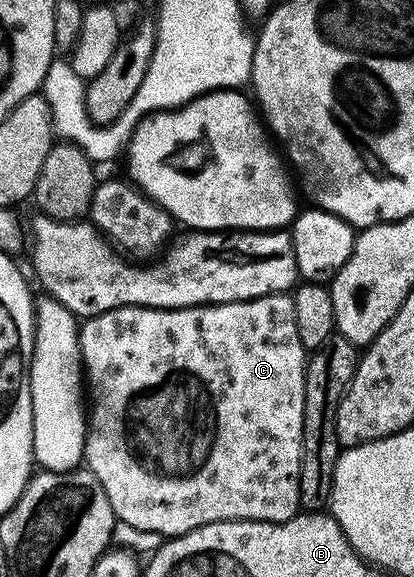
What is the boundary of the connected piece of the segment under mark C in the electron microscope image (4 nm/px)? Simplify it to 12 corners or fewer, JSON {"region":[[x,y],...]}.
{"region":[[292,296],[80,322],[84,464],[182,537],[301,509]]}

